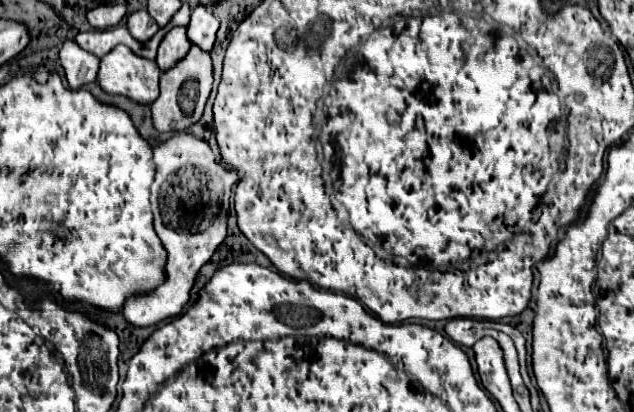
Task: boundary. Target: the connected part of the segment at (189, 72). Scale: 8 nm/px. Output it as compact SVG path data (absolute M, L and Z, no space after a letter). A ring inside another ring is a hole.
M196 44L190 46L188 54L182 60L178 60L174 68L162 72L160 76L160 96L152 104L152 118L156 130L178 132L198 122L204 112L206 100L212 92L212 84L214 84L214 68L210 52L202 52L202 48L198 48Z

